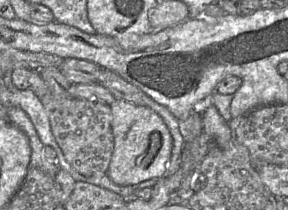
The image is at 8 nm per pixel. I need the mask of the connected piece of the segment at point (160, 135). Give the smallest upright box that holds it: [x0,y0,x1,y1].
[107,99,173,186]

